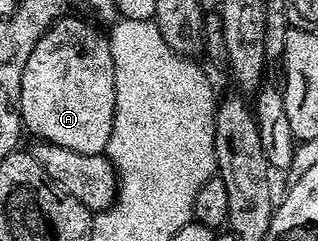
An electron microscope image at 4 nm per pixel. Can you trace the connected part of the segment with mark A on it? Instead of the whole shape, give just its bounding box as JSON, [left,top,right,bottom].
[20,17,116,155]

